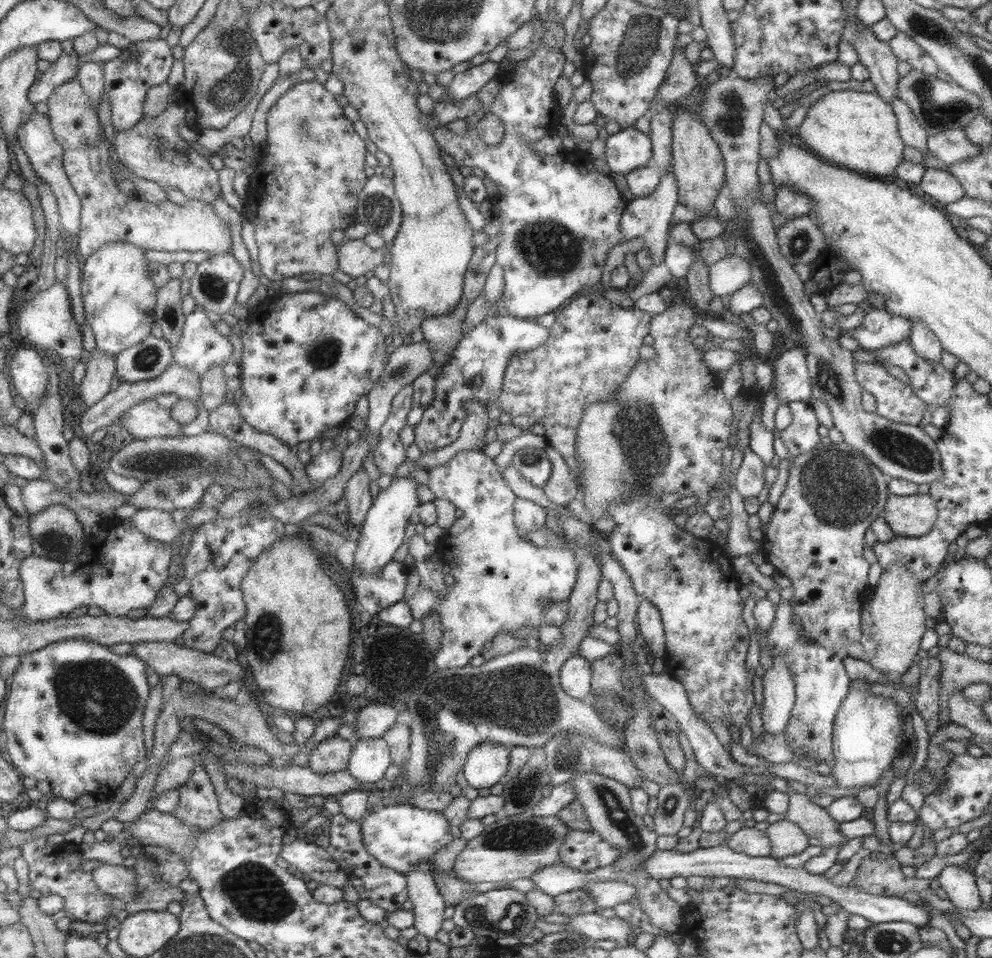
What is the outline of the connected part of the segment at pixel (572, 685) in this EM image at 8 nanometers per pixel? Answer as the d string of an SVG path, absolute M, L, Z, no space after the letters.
M573 654L560 666L560 689L571 698L586 701L592 692L590 686L590 662Z

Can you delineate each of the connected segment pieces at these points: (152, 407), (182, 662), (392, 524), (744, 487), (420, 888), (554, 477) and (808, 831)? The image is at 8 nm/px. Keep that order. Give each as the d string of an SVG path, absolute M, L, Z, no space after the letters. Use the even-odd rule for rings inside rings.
M151 399L133 405L117 422L121 422L135 438L179 437L183 424L172 417L170 410L171 408L165 409L155 399Z
M151 641L131 643L134 655L145 660L149 668L160 676L176 675L179 679L197 683L202 689L213 690L216 686L223 686L234 680L242 684L241 678L245 671L241 669L236 659L228 660L225 656L215 656L213 653L203 653L184 646L174 644L173 641Z
M409 475L402 478L392 477L388 487L379 490L373 498L371 507L361 523L360 538L352 560L353 567L360 573L371 574L392 560L393 553L405 538L403 530L409 523L409 516L416 512L420 505L417 485Z
M750 448L742 452L742 461L734 476L734 487L743 498L753 498L761 492L763 467L763 461Z
M419 861L410 872L405 874L408 900L412 902L414 921L412 927L416 934L423 934L428 940L442 928L443 909L446 904L437 892L430 875L431 862Z
M548 444L544 451L550 460L551 470L545 484L542 484L543 492L549 502L566 507L579 488L558 451L553 450Z
M792 789L786 793L789 804L784 818L794 822L810 838L819 839L823 847L841 848L847 839L838 829L826 809L809 801L807 794L797 794Z

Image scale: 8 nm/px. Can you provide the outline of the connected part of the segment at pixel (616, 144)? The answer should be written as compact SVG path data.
M634 126L623 127L605 141L605 161L610 172L622 175L636 168L650 164L652 144L648 133L640 132Z

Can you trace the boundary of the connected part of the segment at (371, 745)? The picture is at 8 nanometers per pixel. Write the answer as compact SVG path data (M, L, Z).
M381 737L360 738L353 743L347 772L357 783L375 783L391 765L387 744Z

